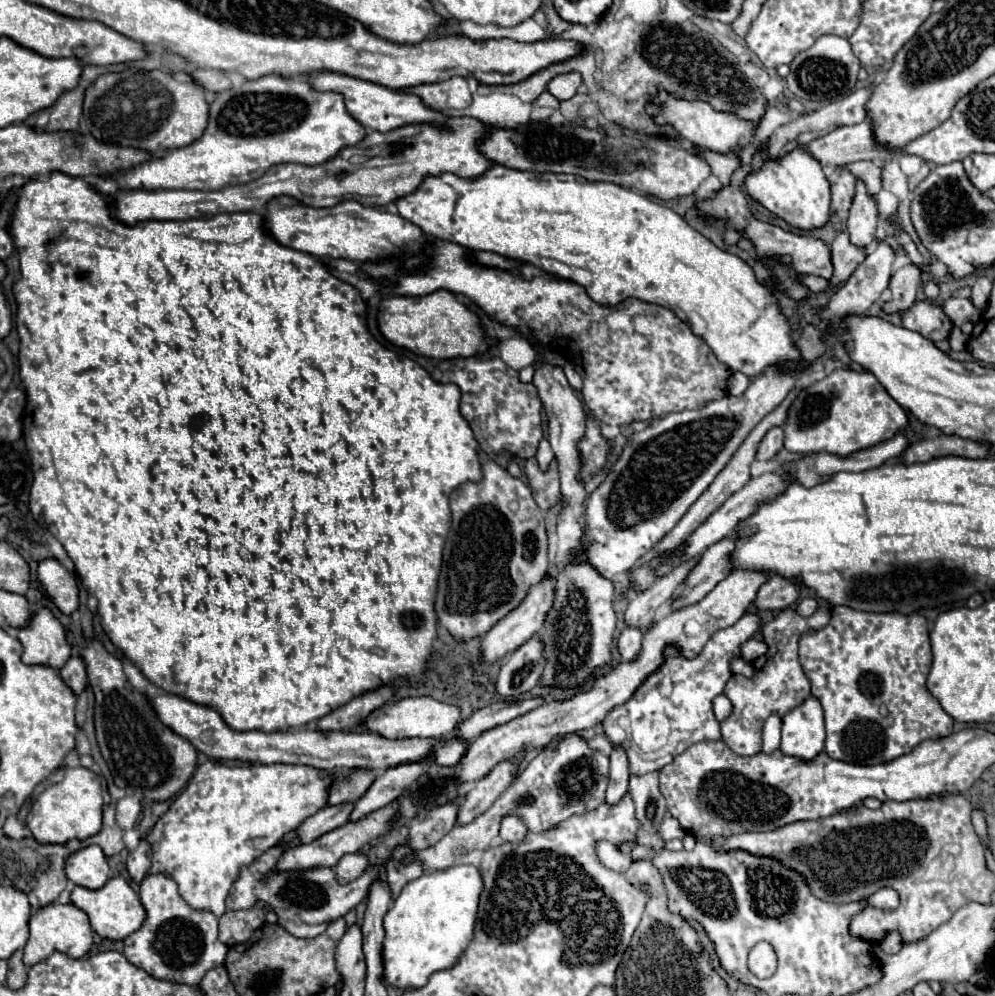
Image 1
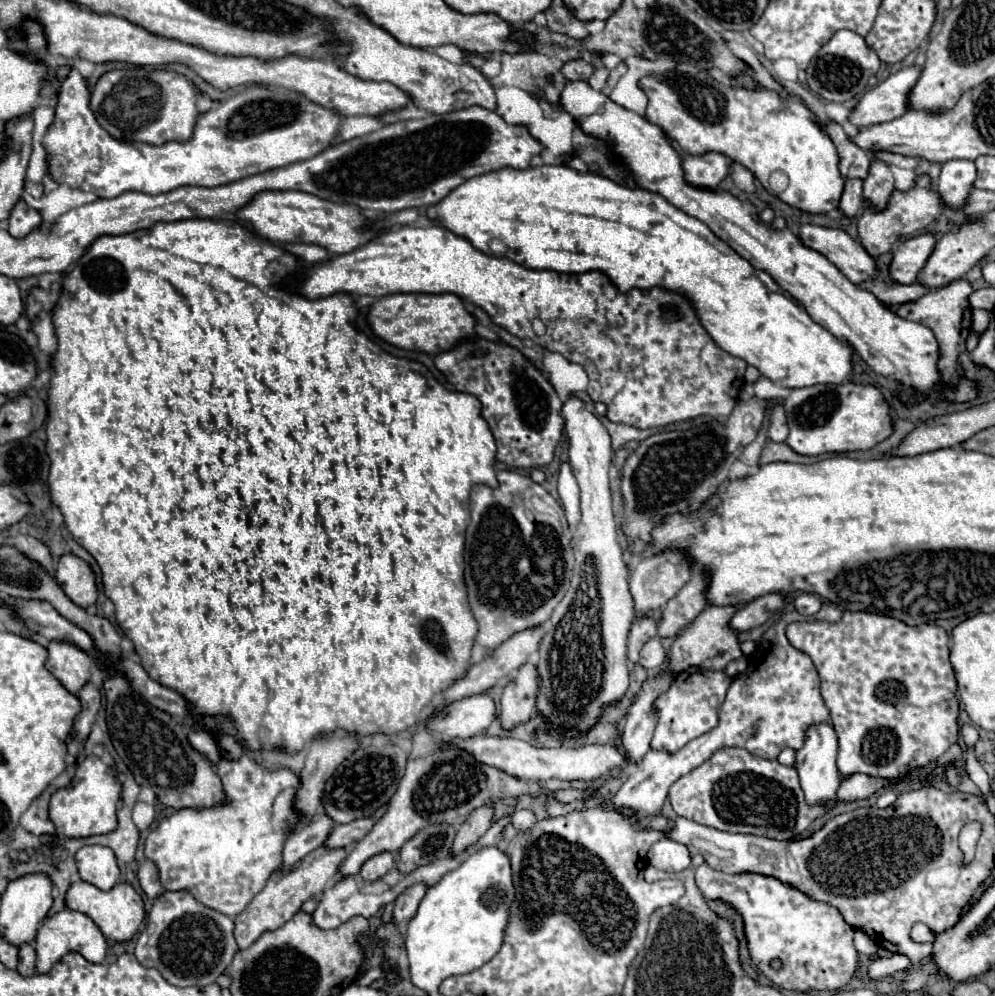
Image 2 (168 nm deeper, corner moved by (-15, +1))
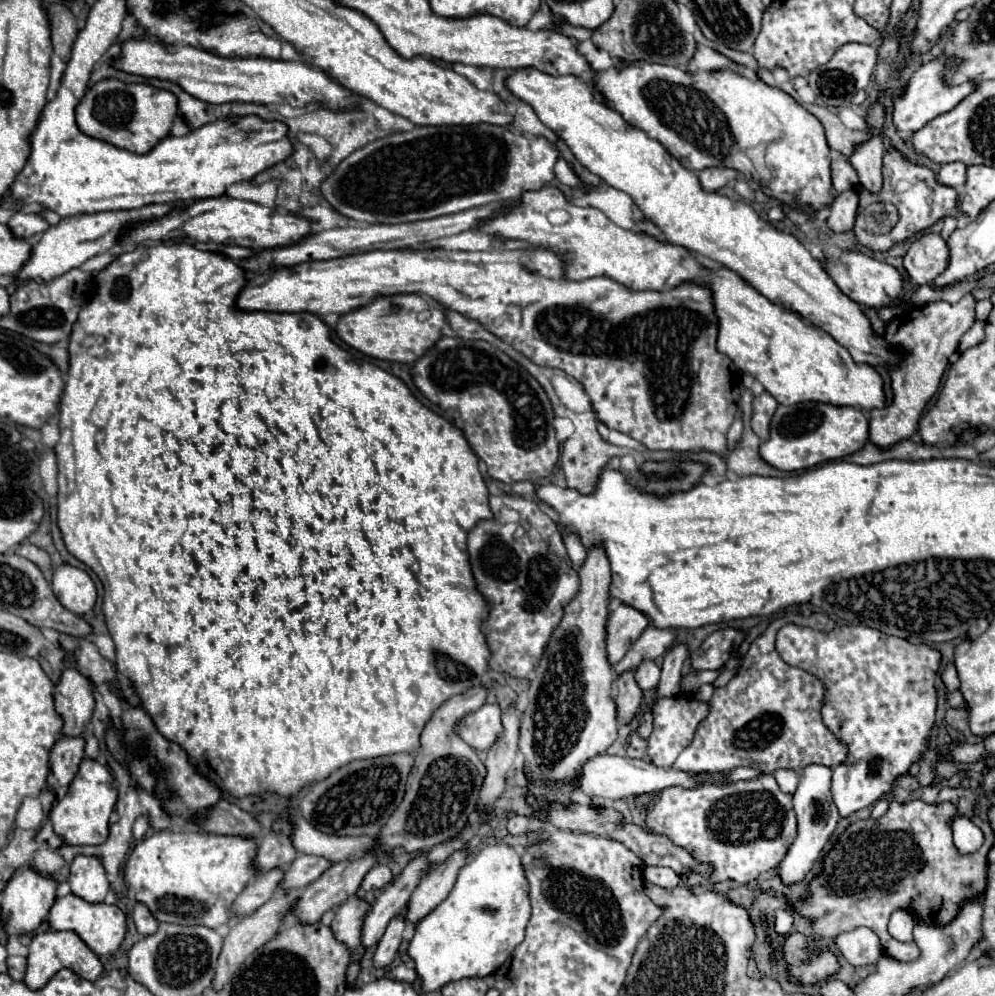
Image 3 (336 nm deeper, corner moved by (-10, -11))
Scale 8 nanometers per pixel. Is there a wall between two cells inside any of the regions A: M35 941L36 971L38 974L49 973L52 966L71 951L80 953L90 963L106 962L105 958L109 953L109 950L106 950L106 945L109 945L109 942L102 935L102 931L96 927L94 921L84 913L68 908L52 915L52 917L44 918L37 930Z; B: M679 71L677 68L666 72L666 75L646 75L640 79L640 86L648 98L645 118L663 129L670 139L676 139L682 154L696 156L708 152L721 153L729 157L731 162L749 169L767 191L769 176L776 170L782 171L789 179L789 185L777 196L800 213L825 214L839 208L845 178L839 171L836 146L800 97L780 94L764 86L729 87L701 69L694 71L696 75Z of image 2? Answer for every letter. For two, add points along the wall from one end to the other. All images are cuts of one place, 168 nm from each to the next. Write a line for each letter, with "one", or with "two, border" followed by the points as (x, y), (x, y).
A: one
B: one

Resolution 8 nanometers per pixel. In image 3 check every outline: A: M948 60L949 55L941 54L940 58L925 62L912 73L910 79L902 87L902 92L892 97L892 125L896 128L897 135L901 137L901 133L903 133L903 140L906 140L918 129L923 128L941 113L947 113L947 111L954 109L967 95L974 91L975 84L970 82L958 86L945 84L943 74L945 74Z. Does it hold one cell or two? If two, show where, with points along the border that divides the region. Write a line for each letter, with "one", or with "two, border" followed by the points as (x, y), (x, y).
A: one

